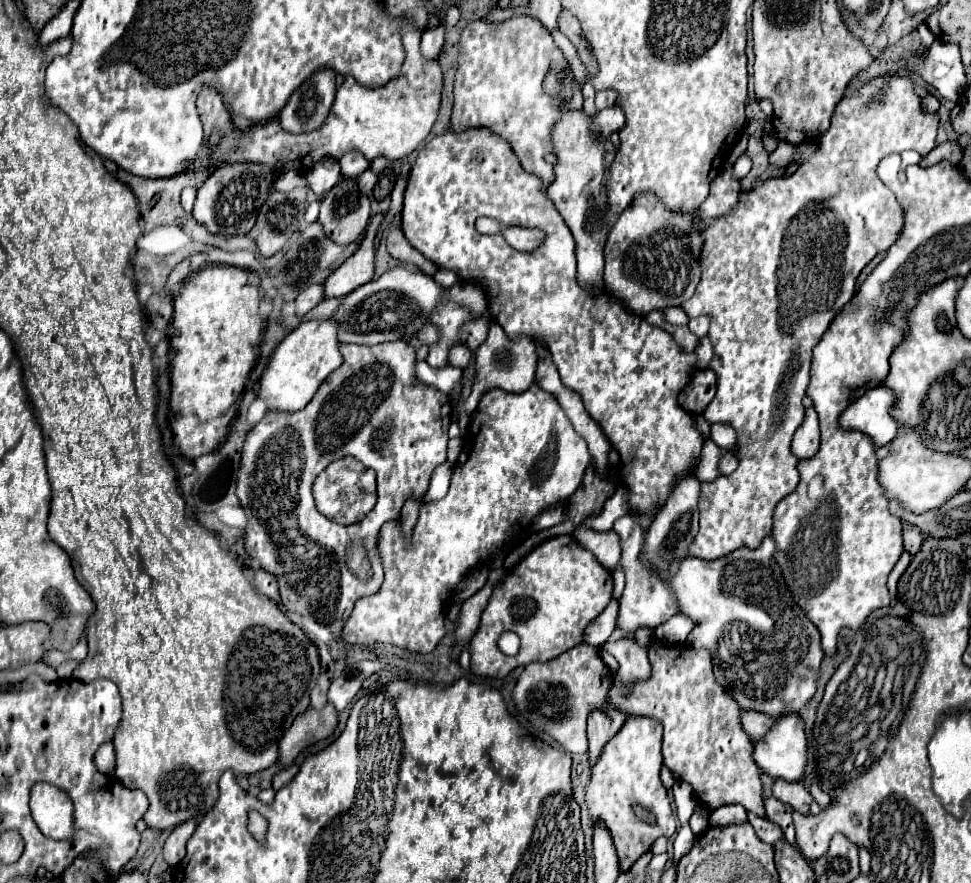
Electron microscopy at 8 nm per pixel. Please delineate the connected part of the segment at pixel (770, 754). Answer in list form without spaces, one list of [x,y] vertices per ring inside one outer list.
[[[797,714],[779,716],[775,720],[775,724],[769,728],[769,732],[761,740],[755,740],[755,744],[753,744],[753,760],[761,768],[761,772],[769,774],[771,778],[785,778],[785,780],[791,780],[791,782],[801,780],[803,768],[805,768],[805,762],[807,762],[807,738],[805,738],[805,732],[803,732],[801,716],[797,716]]]

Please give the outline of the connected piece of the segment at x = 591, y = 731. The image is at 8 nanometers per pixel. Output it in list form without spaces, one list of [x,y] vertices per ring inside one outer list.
[[[609,700],[605,704],[605,708],[597,708],[593,710],[593,714],[589,714],[589,726],[587,726],[587,736],[589,736],[589,760],[591,764],[599,758],[605,742],[609,742],[623,726],[625,722],[625,712],[621,712],[619,708],[615,708]]]

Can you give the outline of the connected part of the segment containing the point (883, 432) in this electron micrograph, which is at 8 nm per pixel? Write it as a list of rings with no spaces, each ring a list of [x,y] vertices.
[[[869,388],[861,398],[843,410],[839,426],[867,434],[875,448],[881,448],[897,436],[899,428],[899,424],[889,416],[889,404],[893,404],[893,392],[889,388]]]

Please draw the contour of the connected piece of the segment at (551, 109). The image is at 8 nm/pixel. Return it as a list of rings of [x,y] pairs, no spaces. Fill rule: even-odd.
[[[521,14],[505,22],[469,22],[461,32],[461,40],[459,40],[459,58],[455,70],[455,104],[451,116],[453,132],[465,132],[469,128],[489,128],[491,132],[505,138],[511,144],[524,170],[539,176],[545,188],[555,180],[553,164],[545,162],[545,154],[553,152],[553,142],[551,142],[553,126],[561,118],[565,106],[567,110],[583,108],[583,94],[579,84],[573,86],[571,98],[551,96],[545,92],[543,80],[549,74],[549,70],[561,74],[561,78],[571,74],[569,62],[565,60],[563,52],[557,48],[553,36],[537,18]]]

